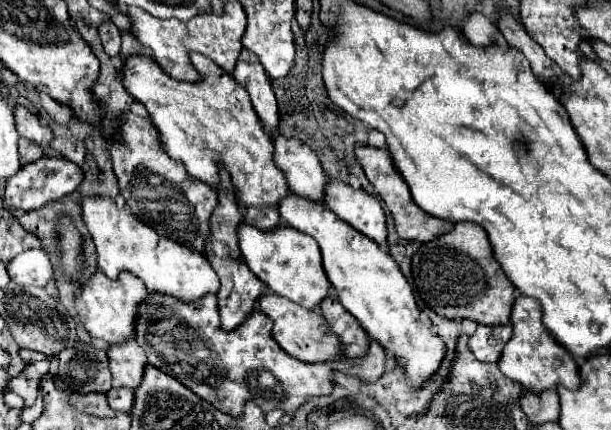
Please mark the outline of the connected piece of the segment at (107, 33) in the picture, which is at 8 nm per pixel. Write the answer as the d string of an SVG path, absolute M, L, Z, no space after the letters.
M102 23L100 25L100 39L104 45L104 51L110 57L118 57L120 55L120 31L114 23Z

